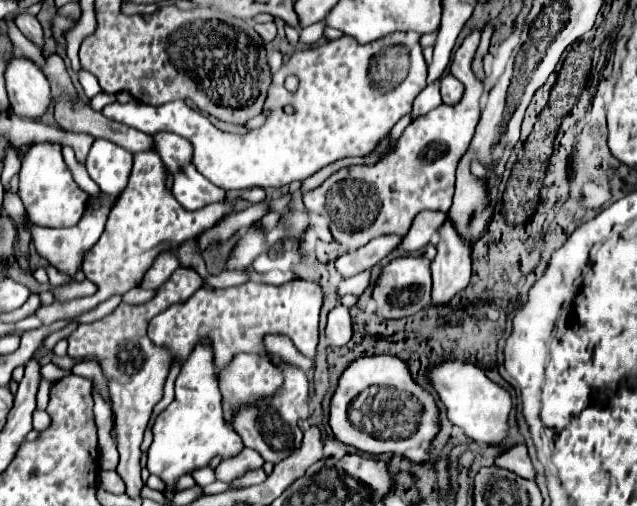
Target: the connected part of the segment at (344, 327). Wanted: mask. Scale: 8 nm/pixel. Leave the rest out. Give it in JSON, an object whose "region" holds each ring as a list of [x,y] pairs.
{"region":[[[336,306],[328,314],[326,322],[326,340],[330,346],[344,346],[352,338],[352,320],[348,314],[348,308]]]}

